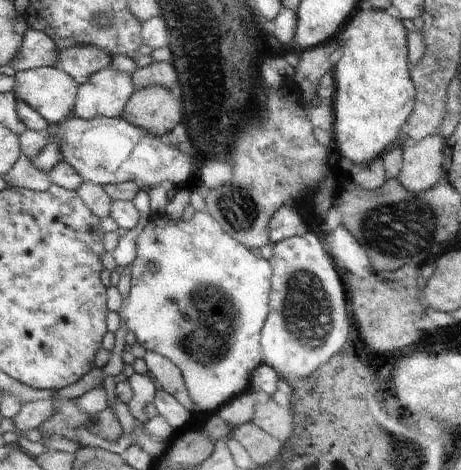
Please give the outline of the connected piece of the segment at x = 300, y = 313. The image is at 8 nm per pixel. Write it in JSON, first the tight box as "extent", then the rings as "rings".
{"extent":[263,232,350,378],"rings":[[[314,232],[274,244],[271,311],[263,328],[264,363],[274,367],[281,378],[308,378],[338,354],[350,334],[348,298],[342,274],[334,268],[322,240]]]}

